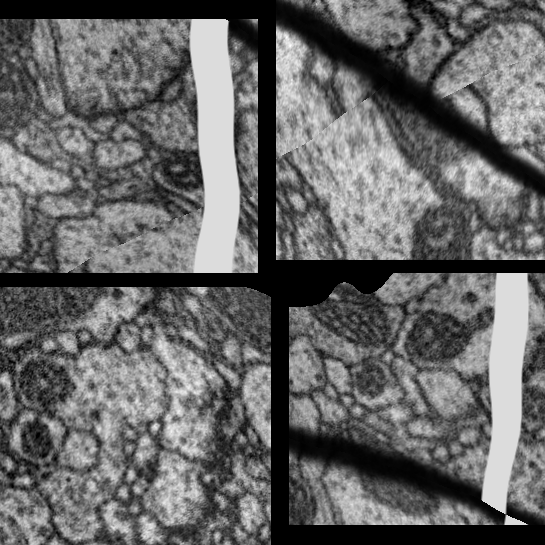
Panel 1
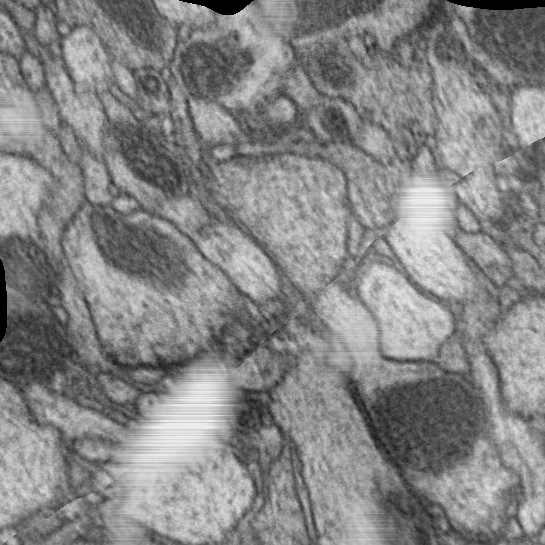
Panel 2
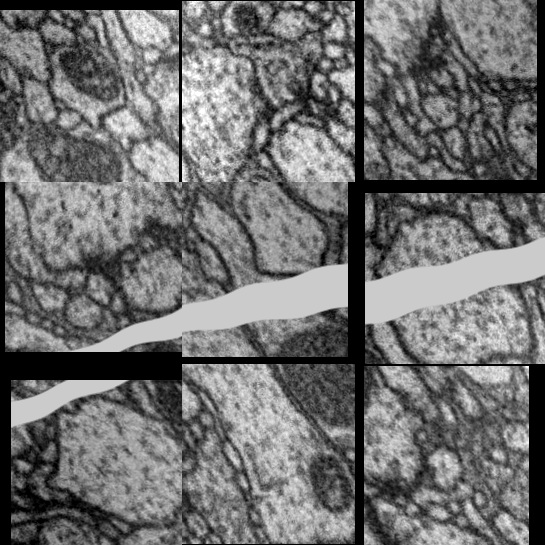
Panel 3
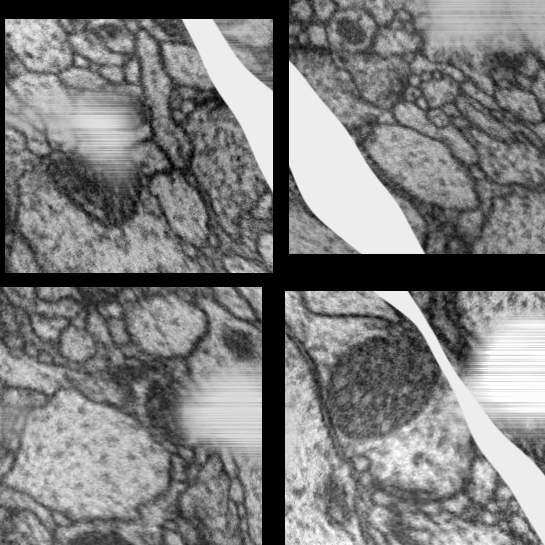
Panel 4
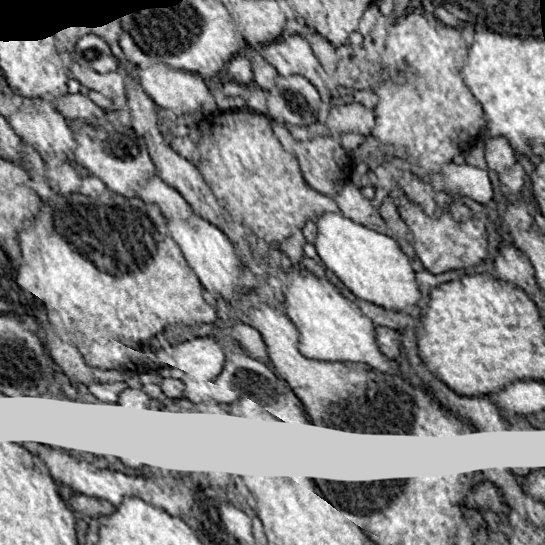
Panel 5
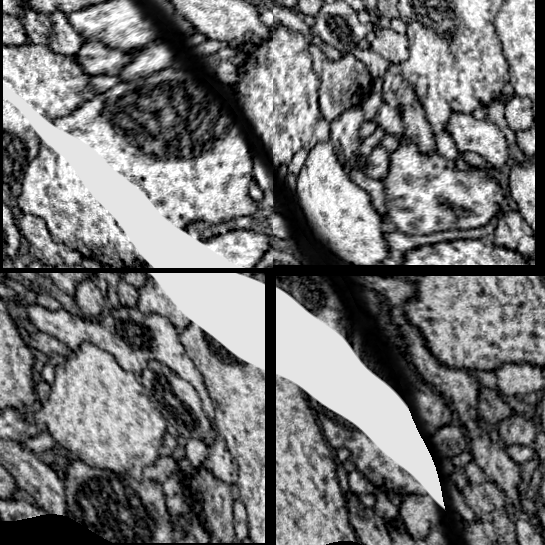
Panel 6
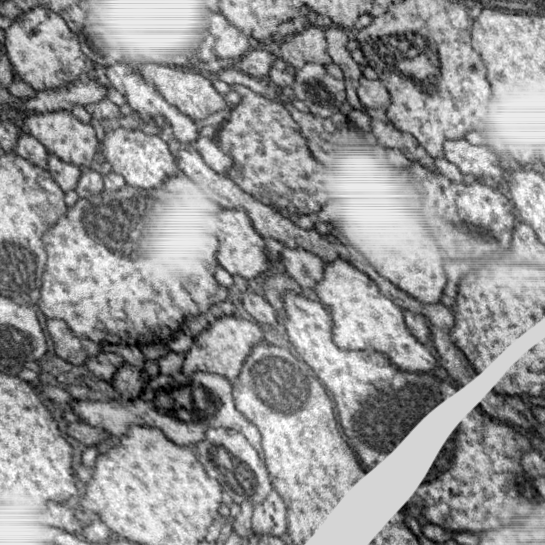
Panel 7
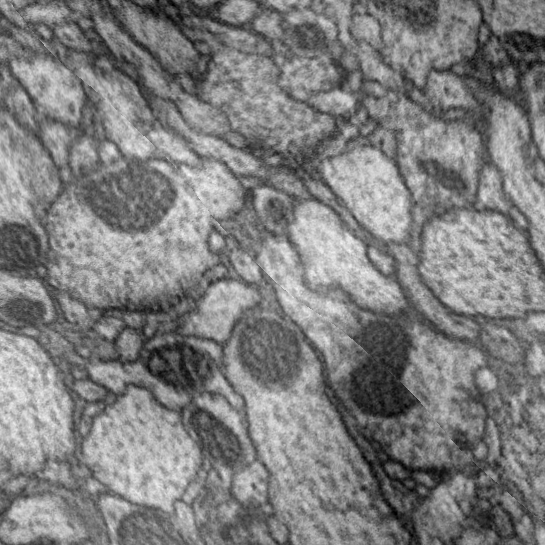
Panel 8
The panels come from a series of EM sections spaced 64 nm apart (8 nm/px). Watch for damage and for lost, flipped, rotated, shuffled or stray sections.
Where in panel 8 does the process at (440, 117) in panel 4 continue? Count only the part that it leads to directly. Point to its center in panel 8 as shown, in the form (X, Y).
(385, 138)

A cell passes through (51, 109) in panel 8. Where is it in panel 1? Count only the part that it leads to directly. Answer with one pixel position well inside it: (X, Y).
(298, 416)

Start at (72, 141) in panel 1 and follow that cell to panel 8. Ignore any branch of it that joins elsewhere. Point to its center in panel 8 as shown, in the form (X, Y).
(110, 327)

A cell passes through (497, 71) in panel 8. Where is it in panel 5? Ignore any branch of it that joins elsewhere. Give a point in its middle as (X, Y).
(511, 183)

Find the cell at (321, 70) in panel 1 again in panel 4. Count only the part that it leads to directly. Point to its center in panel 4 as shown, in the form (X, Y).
(229, 298)

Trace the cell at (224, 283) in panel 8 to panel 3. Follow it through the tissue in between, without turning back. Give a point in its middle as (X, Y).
(155, 283)

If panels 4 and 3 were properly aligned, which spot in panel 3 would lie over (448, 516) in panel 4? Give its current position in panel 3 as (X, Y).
(416, 510)

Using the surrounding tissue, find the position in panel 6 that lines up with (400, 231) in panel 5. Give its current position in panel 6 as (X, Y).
(378, 183)

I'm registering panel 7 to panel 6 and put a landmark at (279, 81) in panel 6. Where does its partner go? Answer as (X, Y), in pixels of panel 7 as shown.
(268, 146)

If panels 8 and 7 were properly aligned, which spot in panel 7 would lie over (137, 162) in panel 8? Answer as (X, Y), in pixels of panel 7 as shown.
(143, 191)

